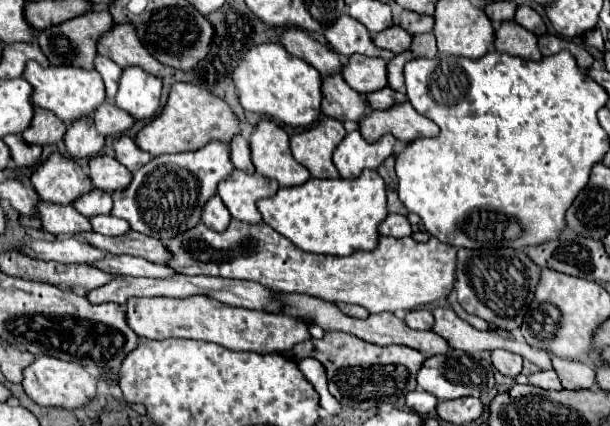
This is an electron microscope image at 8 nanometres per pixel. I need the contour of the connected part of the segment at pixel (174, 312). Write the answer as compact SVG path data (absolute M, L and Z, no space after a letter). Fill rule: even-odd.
M187 296L187 298L129 298L125 308L129 328L149 340L163 338L193 338L215 342L229 350L251 350L259 354L271 354L277 350L291 350L291 346L311 338L307 322L289 314L259 314L253 310L233 308L209 296Z

